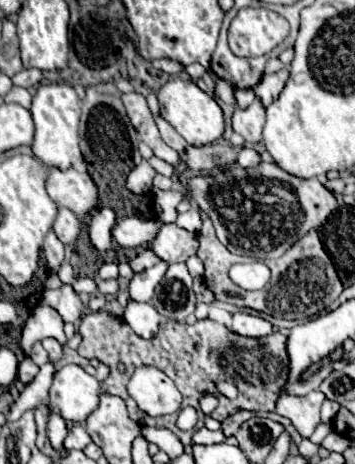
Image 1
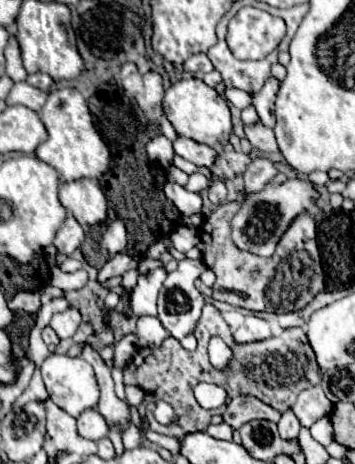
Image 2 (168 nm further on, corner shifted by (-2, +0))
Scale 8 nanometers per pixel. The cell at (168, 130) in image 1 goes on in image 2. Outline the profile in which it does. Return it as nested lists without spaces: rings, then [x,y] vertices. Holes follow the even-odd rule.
[[[179,137],[175,143],[173,143],[173,149],[177,155],[181,155],[183,159],[199,165],[199,167],[211,167],[217,159],[217,151],[209,145],[201,145],[193,139],[187,139],[187,137]]]

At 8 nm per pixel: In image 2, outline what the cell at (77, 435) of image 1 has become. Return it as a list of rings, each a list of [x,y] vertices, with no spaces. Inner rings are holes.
[[[87,409],[87,411],[83,411],[83,413],[77,417],[77,427],[79,427],[79,433],[81,433],[85,439],[99,441],[99,439],[107,437],[107,421],[105,421],[105,417],[103,417],[97,409]]]

